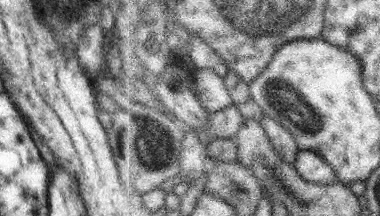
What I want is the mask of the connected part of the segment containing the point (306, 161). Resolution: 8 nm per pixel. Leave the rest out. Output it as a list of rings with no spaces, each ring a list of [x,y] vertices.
[[[301,149],[296,165],[300,174],[308,181],[327,185],[340,183],[338,172],[317,151]]]

